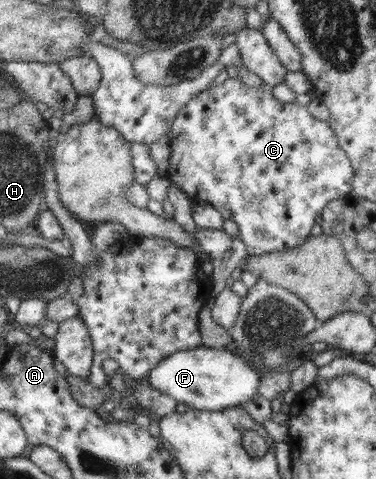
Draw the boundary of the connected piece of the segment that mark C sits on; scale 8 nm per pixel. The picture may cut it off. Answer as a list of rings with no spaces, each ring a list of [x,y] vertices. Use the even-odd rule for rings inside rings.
[[[238,78],[225,79],[217,87],[211,86],[206,91],[195,95],[176,115],[169,133],[171,143],[171,156],[167,166],[167,178],[171,183],[180,187],[191,201],[199,200],[209,202],[221,215],[223,219],[232,219],[237,223],[239,238],[245,242],[245,251],[248,255],[263,255],[267,252],[280,252],[285,248],[294,248],[301,245],[311,233],[311,227],[315,223],[315,217],[320,215],[323,208],[330,201],[350,195],[353,185],[355,170],[347,153],[339,146],[337,136],[333,128],[326,121],[319,120],[307,110],[307,106],[301,106],[297,102],[285,103],[273,96],[270,87],[265,84],[260,87],[251,87]]]

